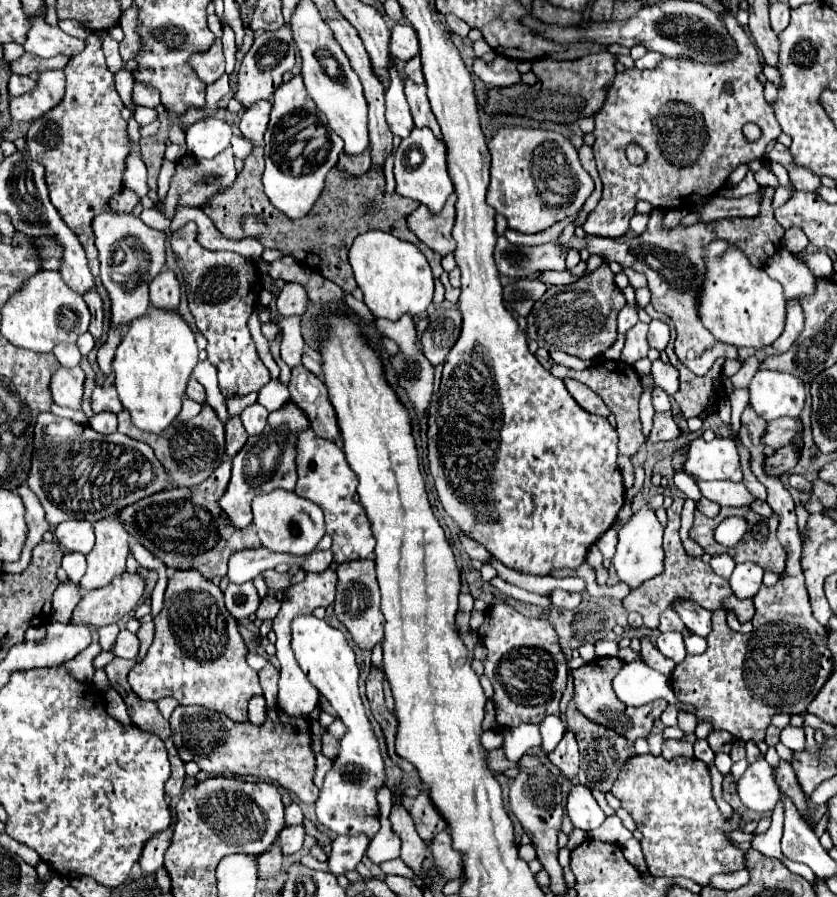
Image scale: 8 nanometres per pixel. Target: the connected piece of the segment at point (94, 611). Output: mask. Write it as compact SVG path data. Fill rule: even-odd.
M124 574L124 578L116 578L116 582L104 590L84 594L70 618L70 624L86 624L96 628L116 624L122 616L134 610L142 592L144 580L140 574Z

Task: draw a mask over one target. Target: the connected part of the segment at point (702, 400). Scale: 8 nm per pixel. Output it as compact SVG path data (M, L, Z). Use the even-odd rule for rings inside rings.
M648 304L644 310L652 316L652 319L663 320L670 327L670 342L668 342L668 346L666 346L666 354L668 354L668 358L670 358L670 364L672 364L672 366L678 370L678 374L680 374L680 390L674 394L674 398L676 398L678 406L682 408L684 418L694 418L694 416L698 416L698 414L706 408L708 398L714 394L714 382L716 382L716 378L718 378L720 372L722 372L724 358L718 358L718 360L714 362L714 366L708 370L706 376L696 376L696 374L692 374L692 372L676 358L676 354L674 354L674 343L677 333L673 323L670 322L670 318L665 314L656 312L650 304Z

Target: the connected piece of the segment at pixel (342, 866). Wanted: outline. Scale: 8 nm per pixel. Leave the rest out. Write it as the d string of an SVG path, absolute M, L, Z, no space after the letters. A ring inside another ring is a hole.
M368 834L358 836L338 836L332 844L332 854L328 858L330 872L332 874L344 874L348 870L354 870L356 864L366 854L366 848L370 844Z

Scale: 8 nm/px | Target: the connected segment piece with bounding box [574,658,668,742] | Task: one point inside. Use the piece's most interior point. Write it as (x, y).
(594, 697)

